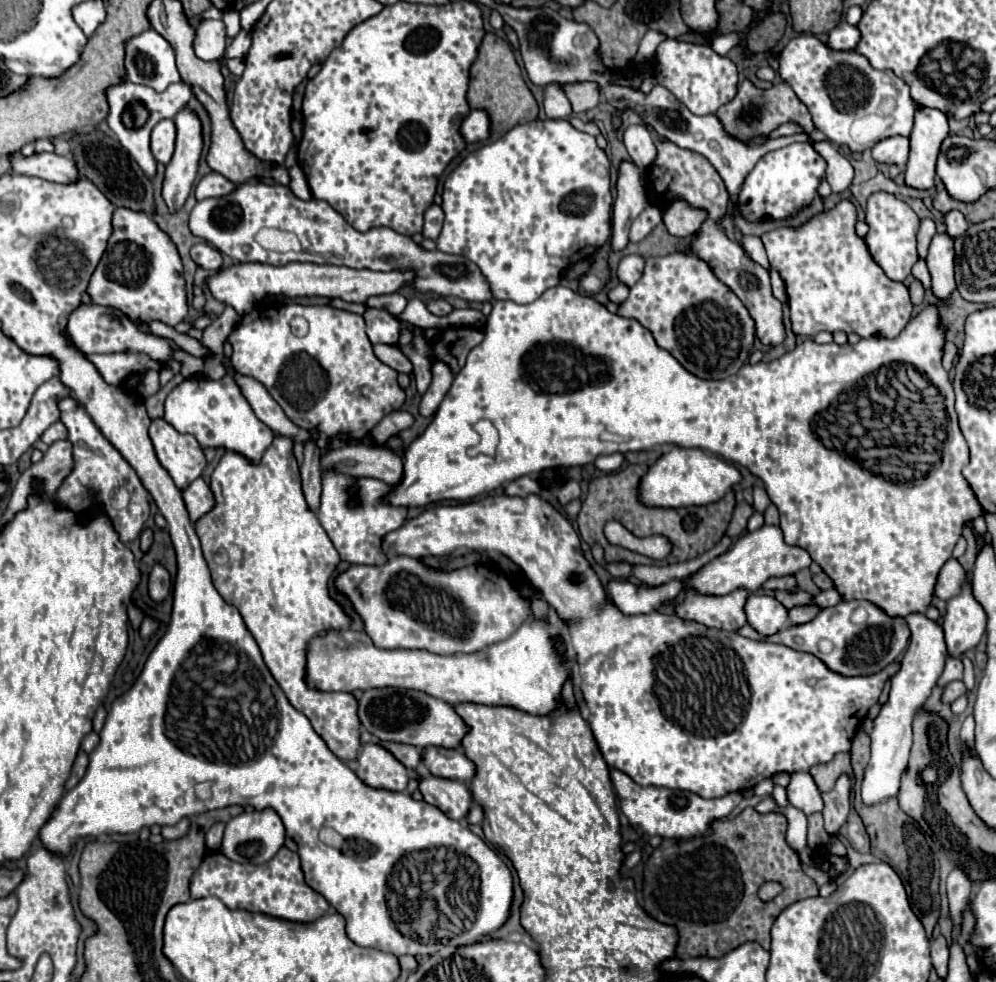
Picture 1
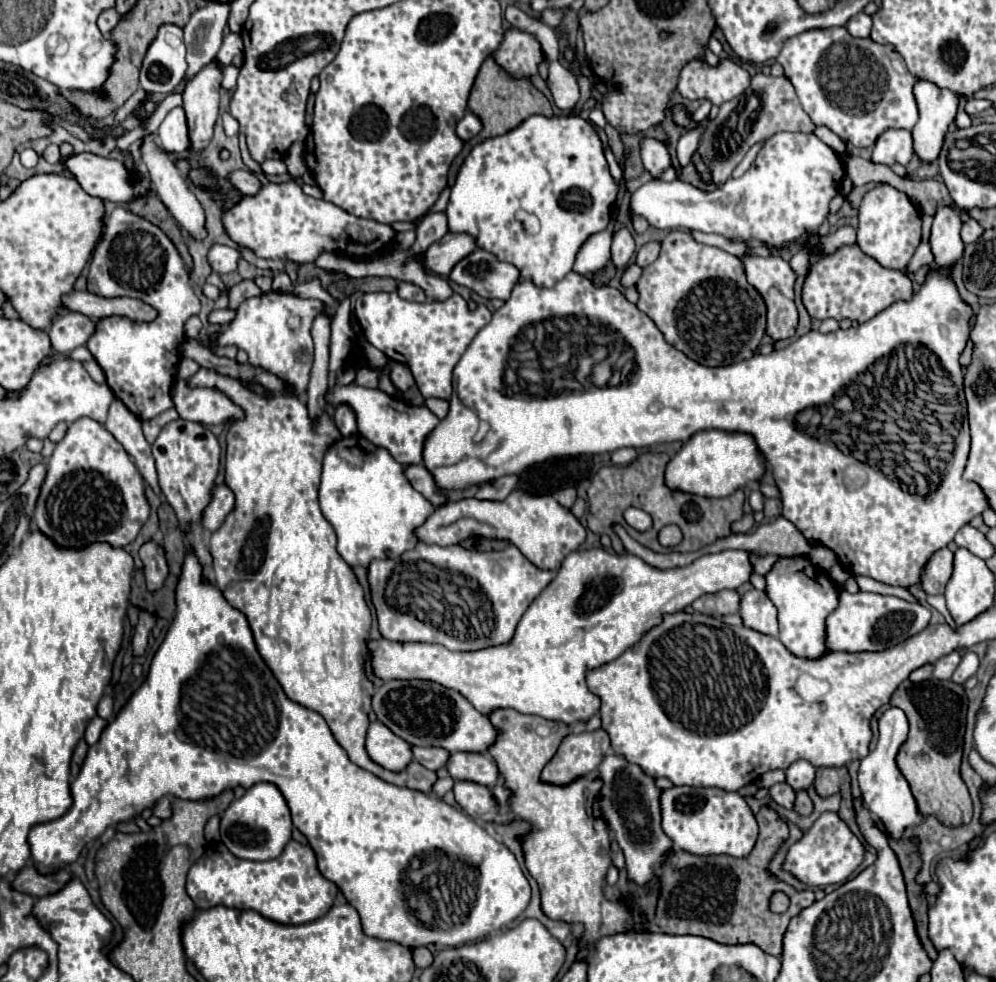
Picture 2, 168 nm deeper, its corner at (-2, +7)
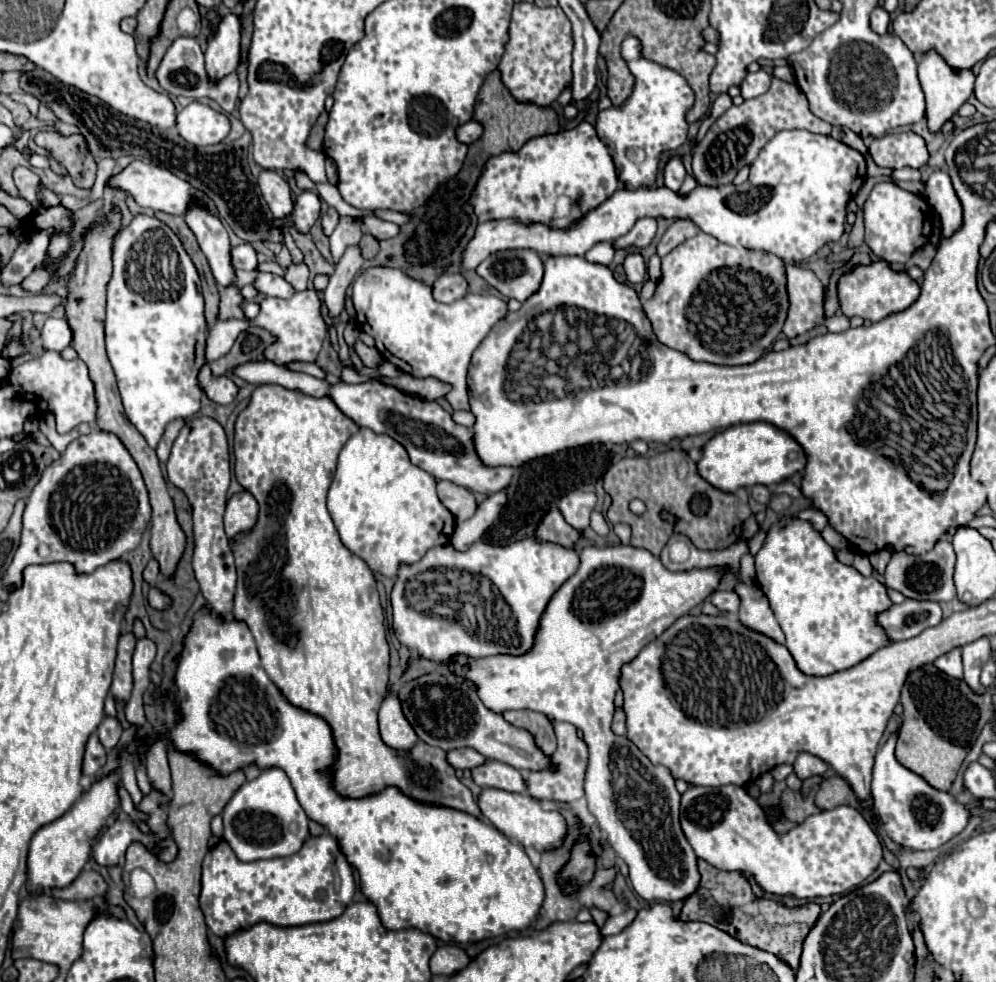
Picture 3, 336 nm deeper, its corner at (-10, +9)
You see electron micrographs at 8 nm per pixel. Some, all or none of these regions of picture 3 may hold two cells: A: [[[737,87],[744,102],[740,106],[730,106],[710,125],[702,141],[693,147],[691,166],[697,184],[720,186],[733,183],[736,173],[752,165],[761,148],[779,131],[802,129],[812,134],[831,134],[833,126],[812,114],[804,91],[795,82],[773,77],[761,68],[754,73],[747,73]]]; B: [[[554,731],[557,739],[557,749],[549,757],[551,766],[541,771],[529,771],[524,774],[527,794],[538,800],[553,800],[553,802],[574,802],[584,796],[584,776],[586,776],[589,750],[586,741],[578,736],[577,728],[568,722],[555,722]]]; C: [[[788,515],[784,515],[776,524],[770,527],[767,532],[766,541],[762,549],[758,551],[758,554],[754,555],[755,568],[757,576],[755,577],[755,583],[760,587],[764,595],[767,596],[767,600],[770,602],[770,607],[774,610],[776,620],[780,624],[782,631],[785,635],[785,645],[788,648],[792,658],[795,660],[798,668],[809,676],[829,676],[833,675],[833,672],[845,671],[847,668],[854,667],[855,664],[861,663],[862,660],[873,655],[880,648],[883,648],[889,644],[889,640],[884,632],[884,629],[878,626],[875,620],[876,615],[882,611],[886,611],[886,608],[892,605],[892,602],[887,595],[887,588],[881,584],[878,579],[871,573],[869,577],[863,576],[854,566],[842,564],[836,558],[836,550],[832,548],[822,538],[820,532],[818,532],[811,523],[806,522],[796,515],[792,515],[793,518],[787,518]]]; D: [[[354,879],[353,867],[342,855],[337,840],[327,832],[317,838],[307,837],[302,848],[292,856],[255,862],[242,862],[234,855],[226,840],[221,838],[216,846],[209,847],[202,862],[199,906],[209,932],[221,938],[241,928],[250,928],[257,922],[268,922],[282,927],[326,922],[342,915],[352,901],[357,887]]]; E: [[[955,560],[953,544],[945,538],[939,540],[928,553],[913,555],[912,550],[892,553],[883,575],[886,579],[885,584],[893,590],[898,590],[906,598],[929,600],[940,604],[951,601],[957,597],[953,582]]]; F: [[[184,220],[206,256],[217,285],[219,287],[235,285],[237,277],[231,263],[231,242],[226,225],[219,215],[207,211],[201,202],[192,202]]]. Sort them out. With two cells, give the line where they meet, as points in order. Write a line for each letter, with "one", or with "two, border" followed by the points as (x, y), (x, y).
A: two, border (772, 76), (767, 89), (763, 93), (744, 101)
B: one
C: one
D: one
E: one
F: one

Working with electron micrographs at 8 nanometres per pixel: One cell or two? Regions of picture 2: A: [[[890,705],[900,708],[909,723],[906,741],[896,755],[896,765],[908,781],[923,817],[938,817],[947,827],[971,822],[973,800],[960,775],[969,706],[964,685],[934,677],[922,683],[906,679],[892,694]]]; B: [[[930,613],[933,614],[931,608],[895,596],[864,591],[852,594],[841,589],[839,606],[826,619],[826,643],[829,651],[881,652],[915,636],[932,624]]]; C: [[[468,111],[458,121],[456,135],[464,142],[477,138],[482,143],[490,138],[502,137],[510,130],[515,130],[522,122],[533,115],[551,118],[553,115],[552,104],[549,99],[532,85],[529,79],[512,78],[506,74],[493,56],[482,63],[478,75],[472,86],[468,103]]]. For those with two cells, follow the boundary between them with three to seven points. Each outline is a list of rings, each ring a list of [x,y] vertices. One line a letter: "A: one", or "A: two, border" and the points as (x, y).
A: one
B: one
C: two, border (468, 109), (481, 122), (482, 127), (476, 134), (476, 137)

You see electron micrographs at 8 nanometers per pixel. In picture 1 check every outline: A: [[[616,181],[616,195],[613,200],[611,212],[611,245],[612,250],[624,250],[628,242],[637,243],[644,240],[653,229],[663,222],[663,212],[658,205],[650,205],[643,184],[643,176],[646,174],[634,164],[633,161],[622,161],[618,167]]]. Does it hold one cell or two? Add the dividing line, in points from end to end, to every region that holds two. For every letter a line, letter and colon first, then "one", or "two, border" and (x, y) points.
A: two, border (649, 205), (630, 223), (628, 229), (629, 241)

